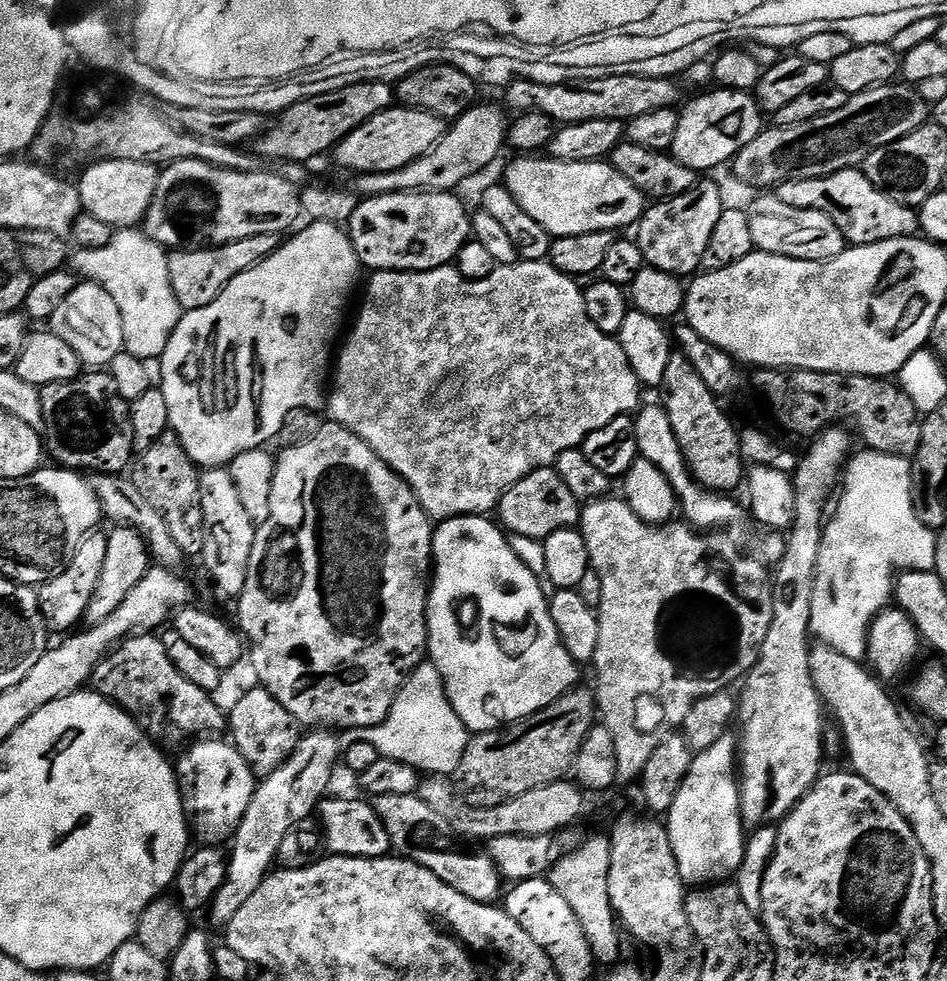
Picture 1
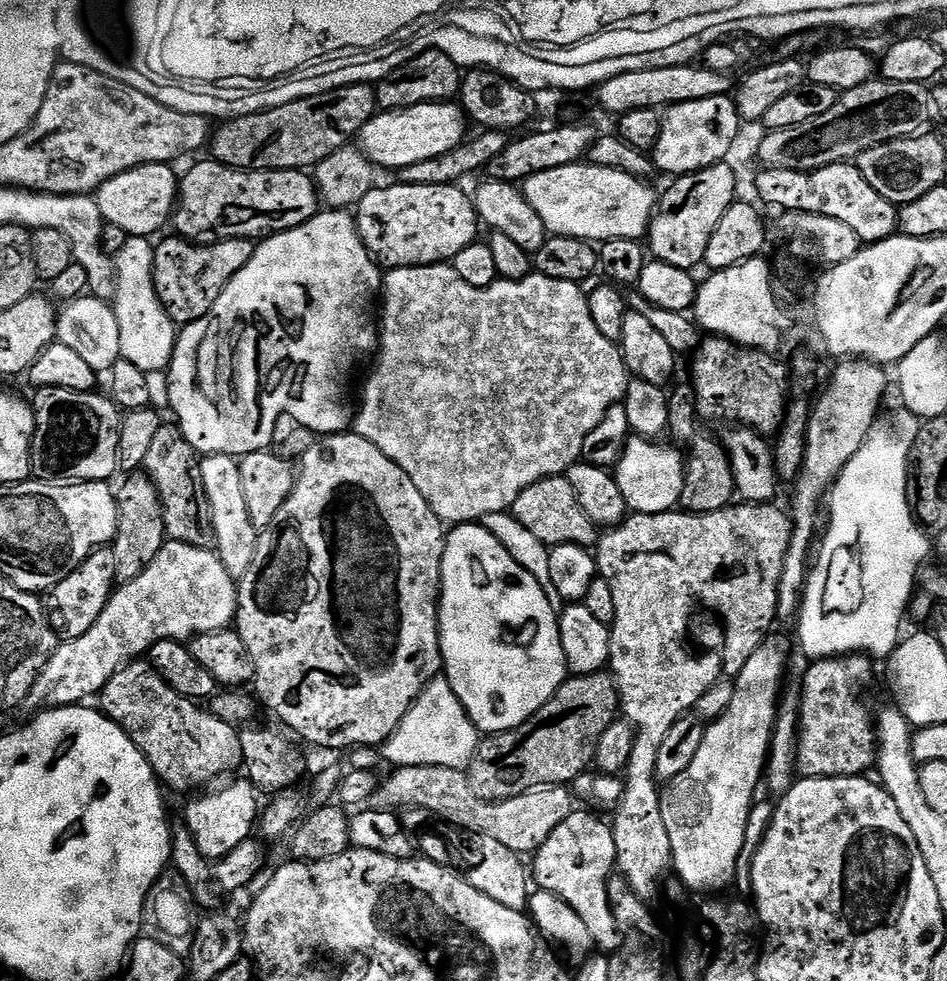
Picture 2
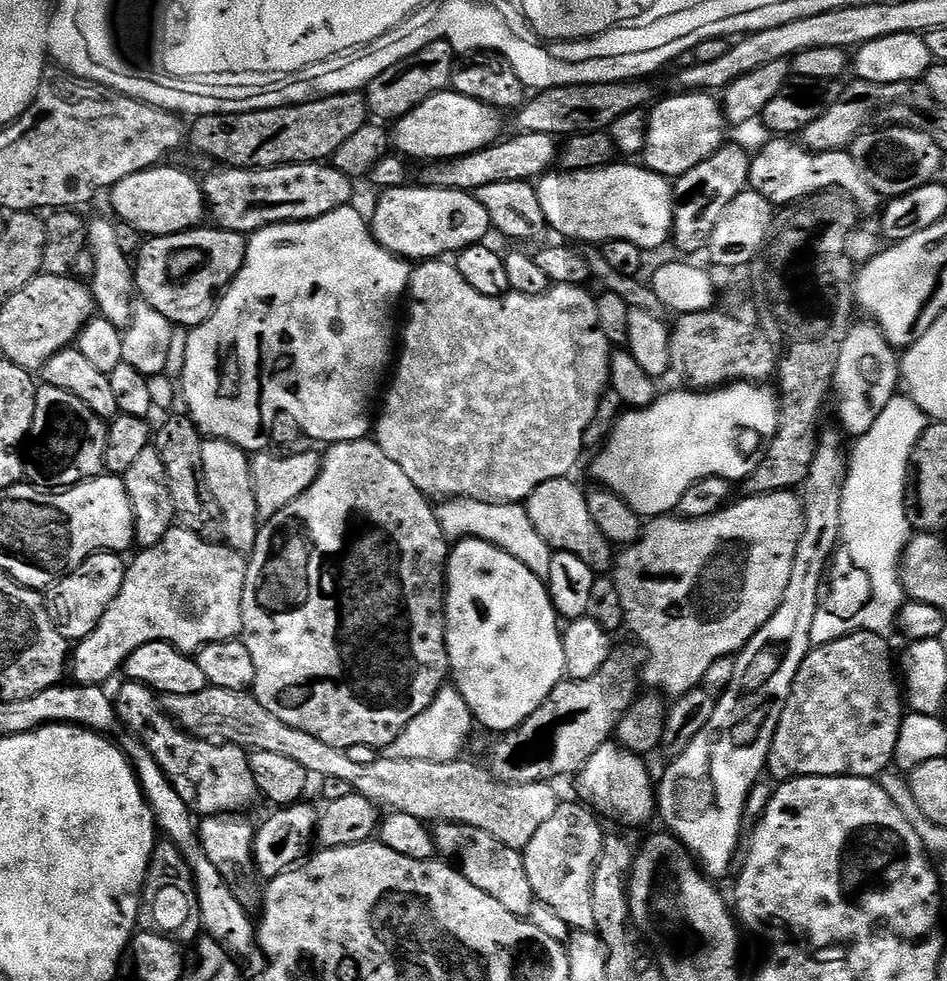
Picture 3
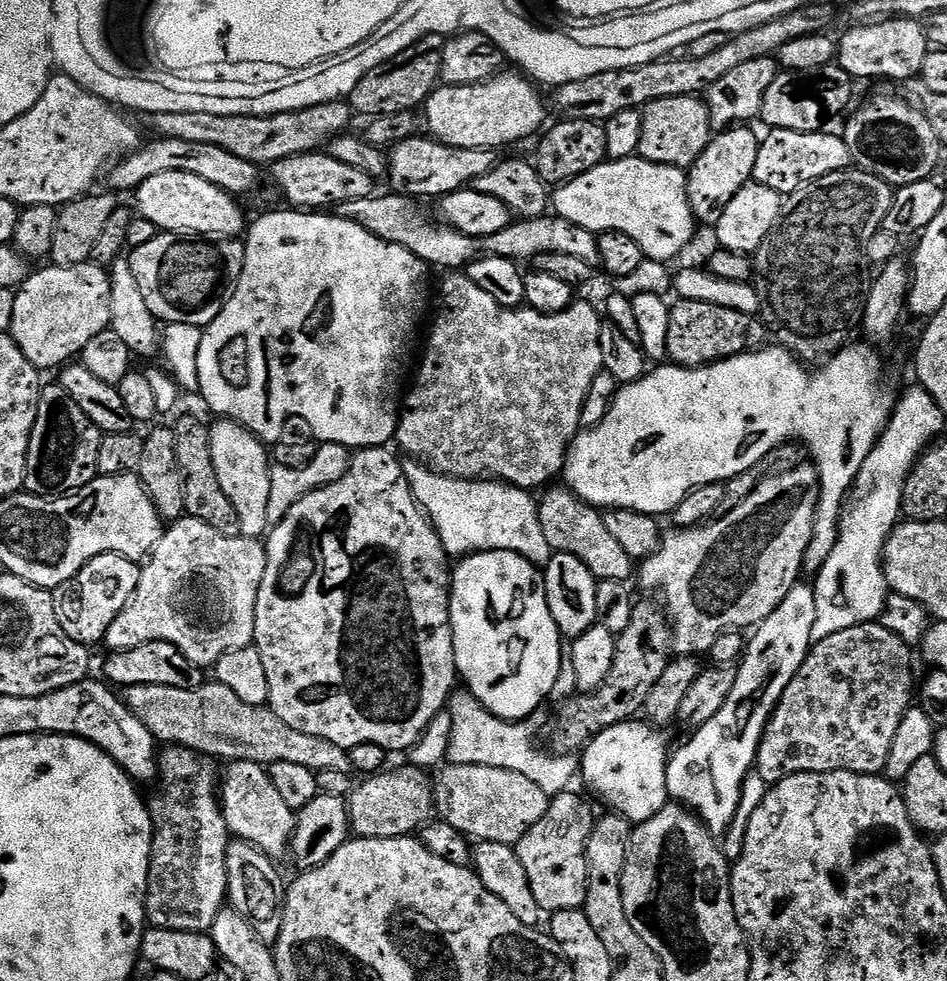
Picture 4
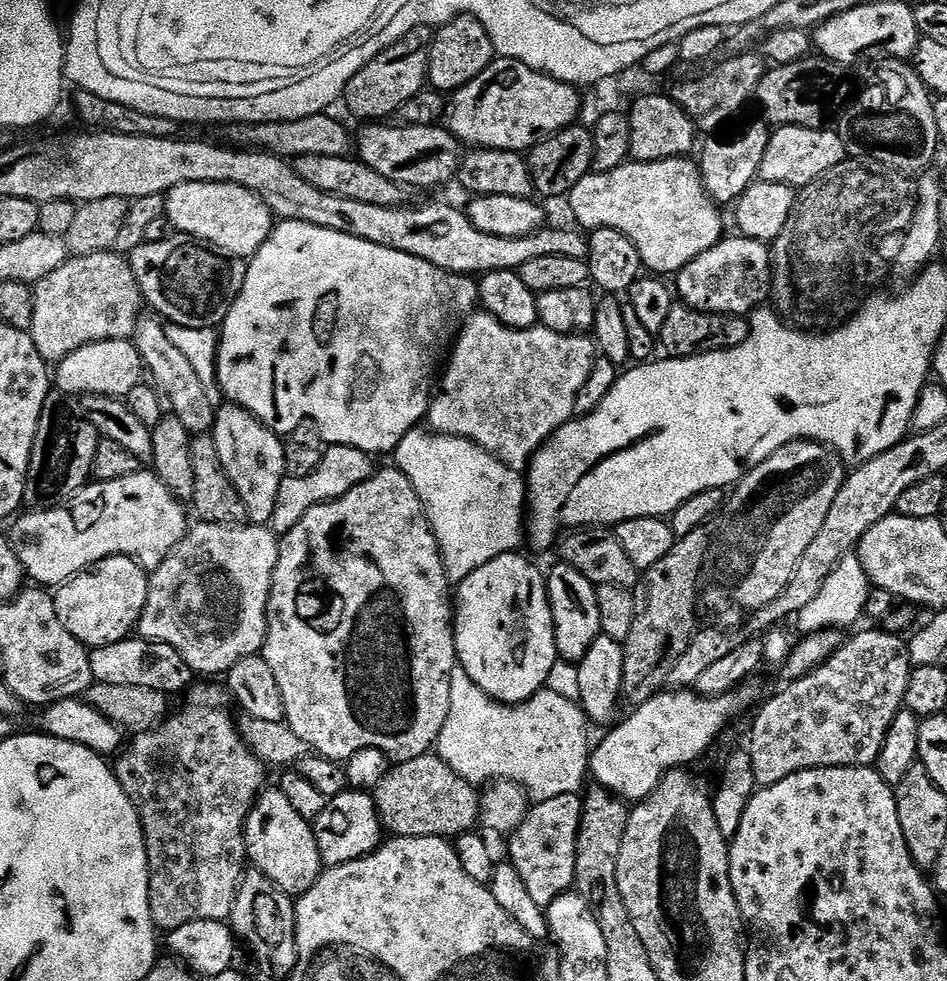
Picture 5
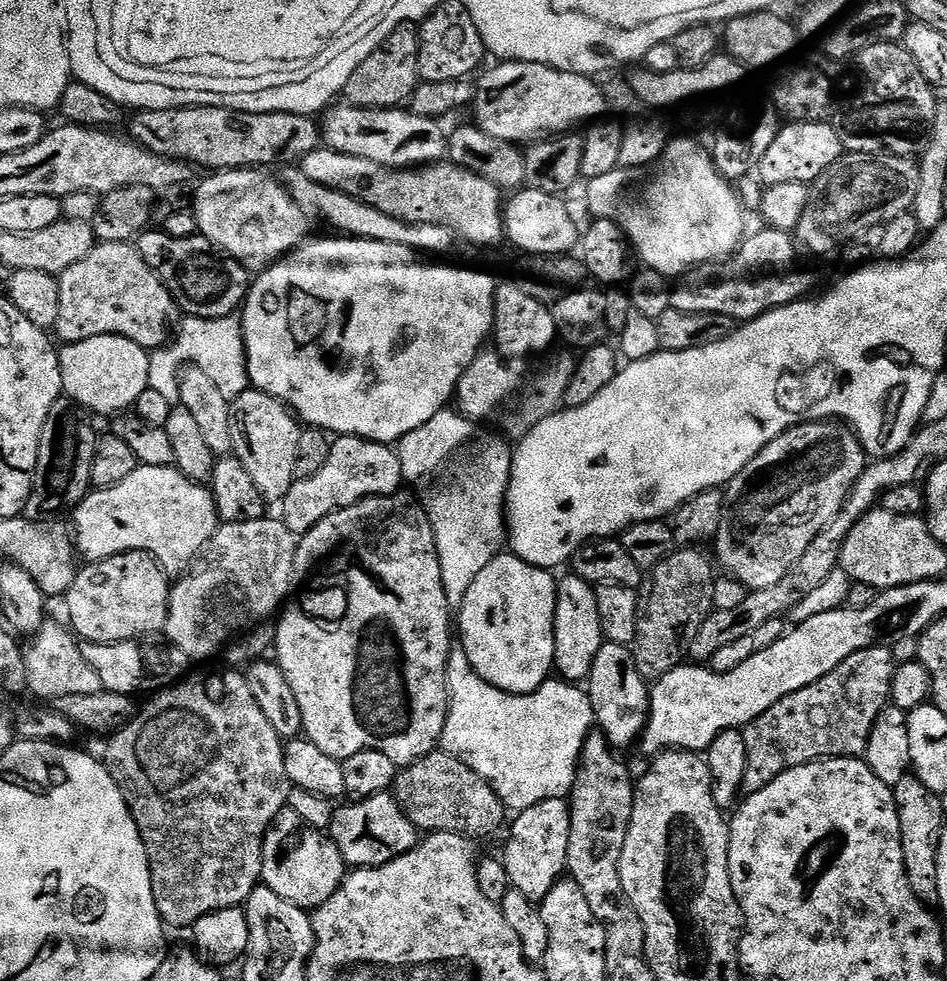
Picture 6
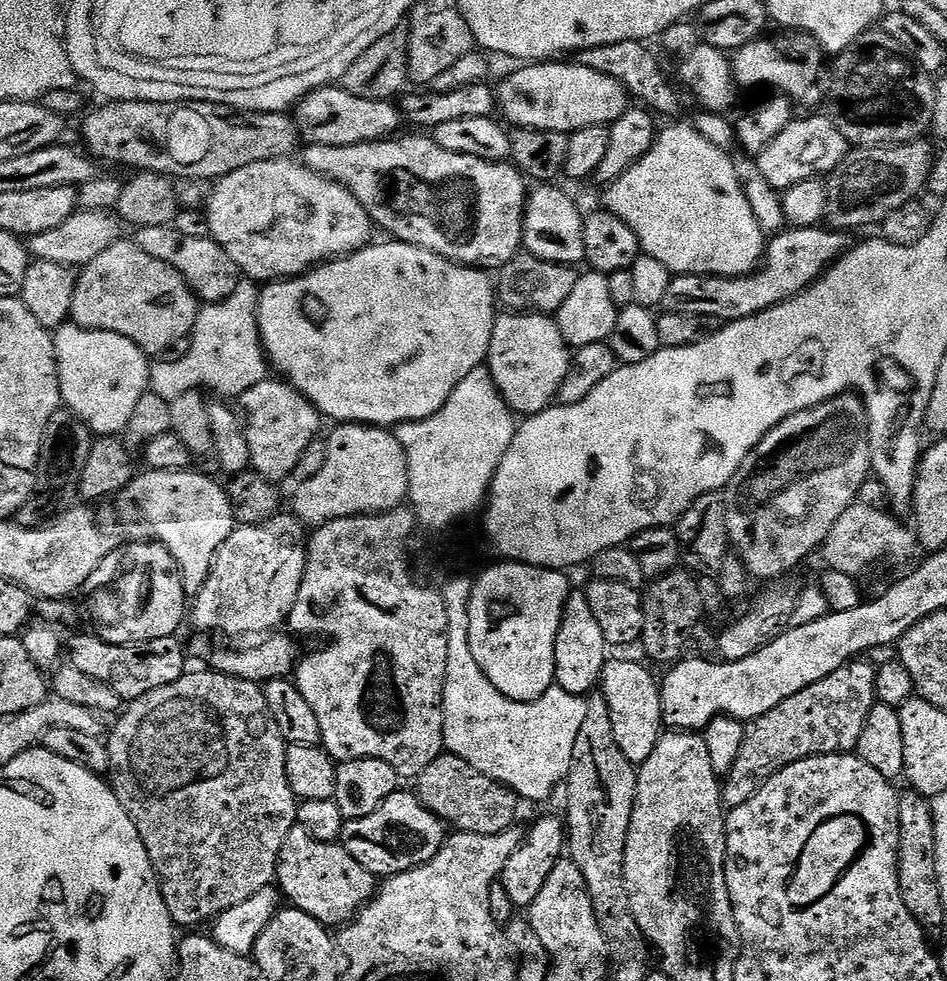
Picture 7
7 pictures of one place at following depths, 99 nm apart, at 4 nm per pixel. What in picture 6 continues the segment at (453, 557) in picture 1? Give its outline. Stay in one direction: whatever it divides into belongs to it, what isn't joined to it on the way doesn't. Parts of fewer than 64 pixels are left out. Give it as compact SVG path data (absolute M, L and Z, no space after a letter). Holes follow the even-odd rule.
M501 554L474 578L470 590L466 590L466 598L458 605L458 640L466 650L466 658L470 658L470 666L502 692L512 692L515 696L536 692L553 671L558 580L552 576L555 575L549 569L539 568L511 554Z

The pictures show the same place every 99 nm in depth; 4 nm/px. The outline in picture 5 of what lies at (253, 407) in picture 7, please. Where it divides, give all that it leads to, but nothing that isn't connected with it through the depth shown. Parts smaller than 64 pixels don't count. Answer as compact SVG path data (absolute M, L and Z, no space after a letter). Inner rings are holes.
M224 402L216 409L216 420L212 424L210 435L214 438L216 458L220 462L220 468L230 478L230 482L242 498L246 506L248 520L254 524L271 525L274 518L274 502L278 502L278 490L282 486L286 475L286 458L284 457L285 441L272 432L254 414L250 414L245 408L240 408L231 402Z

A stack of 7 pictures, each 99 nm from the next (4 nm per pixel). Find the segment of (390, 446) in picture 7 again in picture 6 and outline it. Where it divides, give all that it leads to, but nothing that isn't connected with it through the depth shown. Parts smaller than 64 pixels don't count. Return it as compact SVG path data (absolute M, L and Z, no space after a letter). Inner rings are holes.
M336 436L332 440L330 458L326 458L326 466L322 466L318 474L305 480L293 479L282 502L282 519L284 525L299 538L339 508L354 506L366 498L397 495L403 484L400 454L393 445L357 436Z

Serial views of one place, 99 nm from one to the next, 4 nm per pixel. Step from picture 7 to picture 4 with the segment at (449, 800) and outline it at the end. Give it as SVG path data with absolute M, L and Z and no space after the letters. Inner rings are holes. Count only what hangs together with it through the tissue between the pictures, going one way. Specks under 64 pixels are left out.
M403 767L369 775L353 787L346 800L348 826L353 837L369 840L411 836L433 819L434 788L429 773L422 768Z

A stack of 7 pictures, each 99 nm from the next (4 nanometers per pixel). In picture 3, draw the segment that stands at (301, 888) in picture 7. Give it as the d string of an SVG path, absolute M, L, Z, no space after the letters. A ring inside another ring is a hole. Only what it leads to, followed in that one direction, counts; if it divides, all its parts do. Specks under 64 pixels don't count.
M124 682L120 693L115 693L114 703L119 721L128 727L127 731L141 740L154 754L158 766L162 766L162 774L170 778L174 790L178 790L178 798L186 802L186 806L195 810L201 817L223 816L225 814L244 814L248 807L257 799L261 799L261 792L254 780L254 770L250 768L249 753L237 744L222 744L211 740L201 740L199 736L192 736L185 728L180 727L164 709L161 697L153 689L144 684Z

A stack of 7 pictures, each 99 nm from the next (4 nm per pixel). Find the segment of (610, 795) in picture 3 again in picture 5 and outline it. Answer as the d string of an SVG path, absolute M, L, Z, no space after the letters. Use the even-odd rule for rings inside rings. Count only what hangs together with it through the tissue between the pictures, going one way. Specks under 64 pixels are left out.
M741 686L734 692L721 696L701 696L695 690L661 690L657 696L639 705L628 717L625 715L615 726L609 727L600 745L590 752L590 776L599 787L628 802L645 800L656 789L658 782L674 768L692 766L699 756L712 748L712 743L724 732L724 727L735 716L740 716L752 704L752 692L748 686Z

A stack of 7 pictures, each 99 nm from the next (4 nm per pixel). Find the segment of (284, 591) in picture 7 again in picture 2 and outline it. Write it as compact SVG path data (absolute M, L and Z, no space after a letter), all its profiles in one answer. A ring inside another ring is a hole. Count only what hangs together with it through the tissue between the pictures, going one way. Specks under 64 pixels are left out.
M168 540L158 550L154 562L138 574L138 578L121 583L112 593L112 597L106 602L106 610L98 614L98 622L82 634L82 638L63 641L53 652L52 657L46 662L30 690L30 694L24 699L23 711L36 714L41 710L50 708L71 708L83 705L91 698L99 697L100 692L133 660L151 653L152 647L160 640L191 641L194 636L201 636L207 632L217 632L223 628L232 628L236 618L236 608L240 604L237 577L230 575L226 566L222 566L220 557L212 548L199 548L190 546L186 542Z

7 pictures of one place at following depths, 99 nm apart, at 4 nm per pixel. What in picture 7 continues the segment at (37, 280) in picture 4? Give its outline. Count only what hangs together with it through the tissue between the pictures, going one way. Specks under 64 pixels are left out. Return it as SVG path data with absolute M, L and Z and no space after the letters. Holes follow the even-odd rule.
M121 238L102 250L102 254L94 258L94 262L79 269L70 320L80 328L118 334L134 342L149 357L156 358L167 353L164 351L174 347L179 340L184 342L191 337L192 327L201 307L201 301L197 300L191 286L184 281L182 274L178 274L178 270L174 270L166 262L158 262L158 258L150 258L150 254L146 254L146 250L142 250L131 239Z

